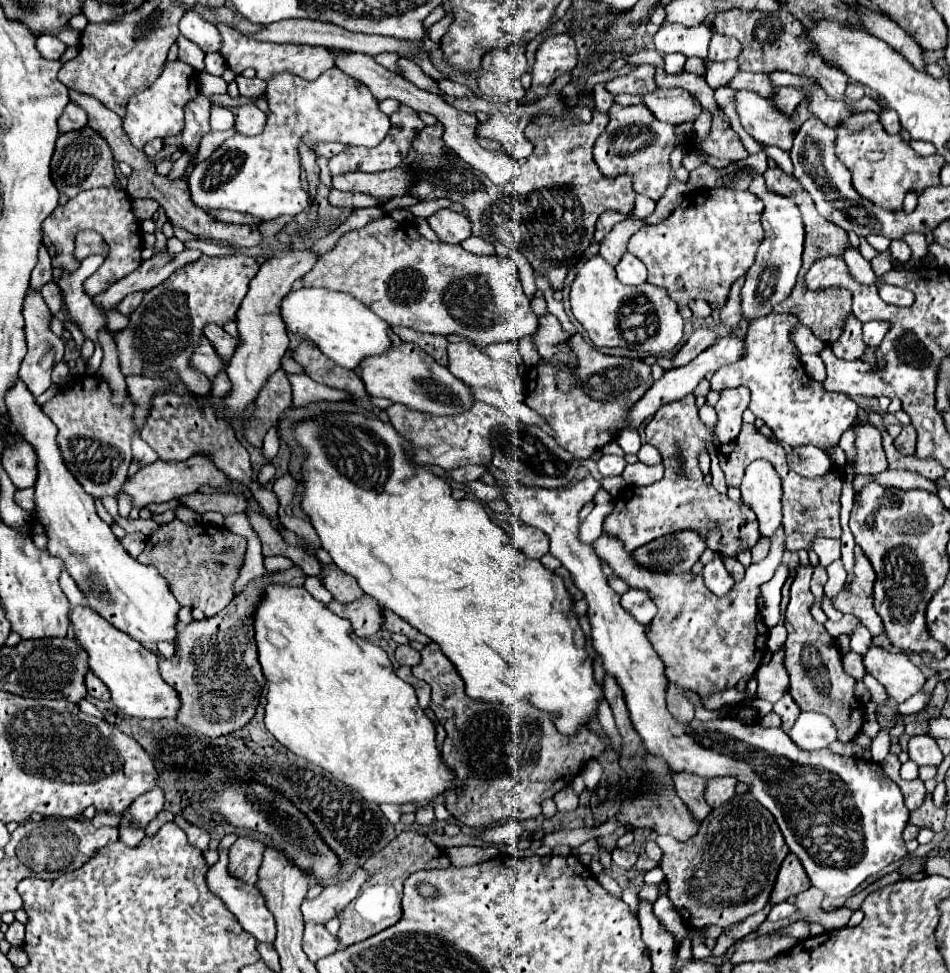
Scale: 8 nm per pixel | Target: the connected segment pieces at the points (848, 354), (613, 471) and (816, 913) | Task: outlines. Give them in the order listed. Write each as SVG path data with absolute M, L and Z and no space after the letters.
M854 314L846 316L842 336L836 342L832 342L830 348L838 358L844 358L844 360L858 360L862 356L866 348L862 342L862 322L858 322Z
M604 454L604 456L600 456L600 460L598 460L596 466L598 466L598 470L600 470L602 476L620 476L622 470L626 468L626 460L620 458L620 456L608 456L608 454Z
M810 886L806 892L796 896L796 912L802 914L802 918L808 924L822 924L826 930L844 928L848 924L850 918L830 918L820 904L822 904L822 896L820 896L820 890L814 886Z

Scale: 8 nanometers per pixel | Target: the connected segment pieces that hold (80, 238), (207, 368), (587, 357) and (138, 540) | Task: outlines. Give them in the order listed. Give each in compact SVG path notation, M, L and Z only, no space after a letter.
M82 230L76 236L76 250L74 250L74 254L80 254L80 262L86 256L92 256L92 254L104 256L106 252L108 252L108 246L106 246L104 238L98 232L94 232L94 230Z
M202 336L202 342L198 344L198 348L196 348L196 350L192 352L192 356L190 356L190 366L192 366L194 370L202 372L206 378L214 380L214 378L222 372L224 362L222 362L222 358L218 356L216 348L210 344L210 340Z
M570 346L578 370L578 382L572 390L562 392L556 384L558 368L550 360L540 360L526 374L526 406L538 412L554 432L558 446L568 450L574 458L586 460L596 448L612 440L612 432L624 426L624 418L650 388L650 366L638 358L618 358L598 352L594 346Z
M140 532L126 534L126 538L122 538L122 546L132 558L138 558L138 554L144 550L144 540L146 540L146 536Z

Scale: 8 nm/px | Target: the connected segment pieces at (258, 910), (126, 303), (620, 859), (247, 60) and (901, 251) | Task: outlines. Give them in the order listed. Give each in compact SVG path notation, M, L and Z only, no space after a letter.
M222 850L222 852L220 852L220 860L218 860L214 866L208 868L208 872L206 872L208 890L212 890L214 894L218 894L218 896L224 900L224 904L230 906L230 912L238 918L240 926L242 926L248 934L252 934L258 942L274 942L274 938L276 938L274 914L268 910L266 900L264 900L264 896L260 894L260 890L258 890L256 886L250 886L250 884L246 884L246 882L242 882L242 880L236 880L234 876L228 874L228 870L226 870L226 862L228 862L226 854L228 854L228 852Z
M134 292L134 294L128 294L128 296L118 304L118 310L120 310L122 314L132 314L132 312L140 306L144 294L146 294L146 292Z
M612 850L612 862L614 862L618 868L630 870L630 868L636 866L636 862L638 862L638 854L634 854L634 852L626 852L626 850Z
M216 24L220 36L222 36L222 46L220 54L226 60L228 68L234 70L236 74L242 74L246 68L254 68L262 80L268 80L276 74L290 72L294 76L300 76L306 82L314 82L318 74L324 74L334 66L334 56L326 46L298 46L298 44L274 44L274 42L260 42L254 38L248 38L242 34L238 28L228 26L228 24Z
M892 240L888 250L890 250L892 258L896 258L898 262L908 262L910 260L910 248L902 240Z

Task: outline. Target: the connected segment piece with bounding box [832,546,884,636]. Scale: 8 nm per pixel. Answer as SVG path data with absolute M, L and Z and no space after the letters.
M854 546L854 576L848 586L832 598L832 606L843 614L854 614L862 620L862 624L872 632L872 636L882 634L884 626L880 616L872 606L872 590L874 590L874 568L870 560L858 546Z

